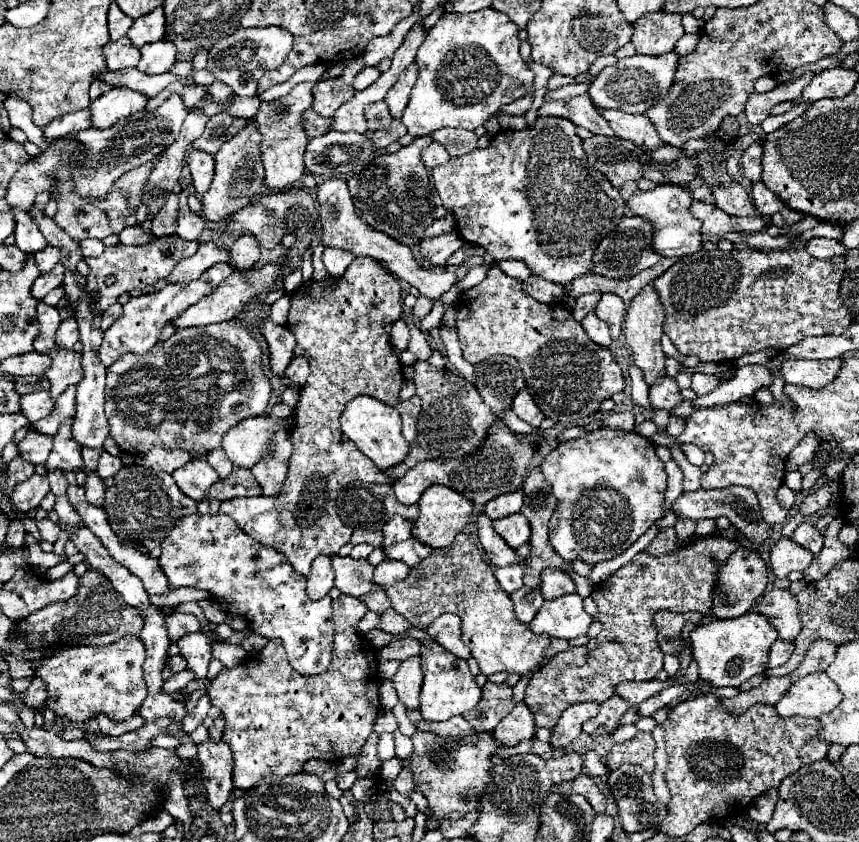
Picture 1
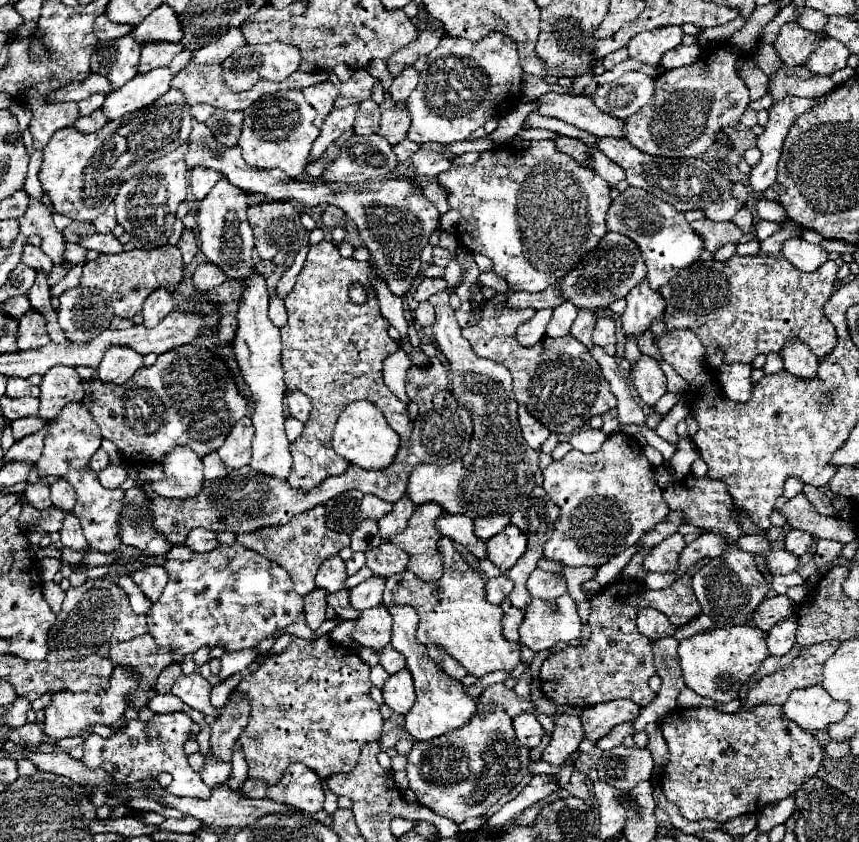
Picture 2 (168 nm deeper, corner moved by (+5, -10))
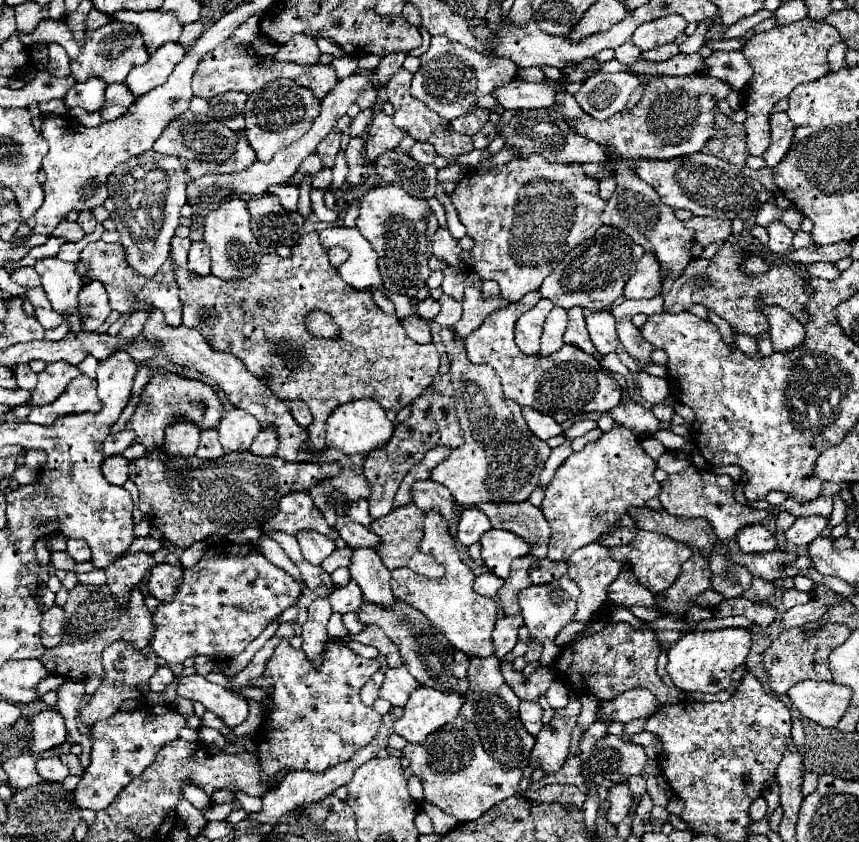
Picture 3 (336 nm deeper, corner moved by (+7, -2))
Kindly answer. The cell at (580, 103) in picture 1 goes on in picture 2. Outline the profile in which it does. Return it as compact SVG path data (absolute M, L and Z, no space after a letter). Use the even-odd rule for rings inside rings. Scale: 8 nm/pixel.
M597 137L597 149L603 151L609 159L613 159L617 165L621 165L627 173L627 183L631 187L641 187L665 203L671 203L679 211L689 209L703 209L707 219L711 221L731 221L733 215L743 207L737 199L731 197L731 179L727 179L723 173L715 171L711 165L707 165L701 159L685 157L685 159L669 159L669 157L651 157L637 147L631 147L627 139L619 137Z

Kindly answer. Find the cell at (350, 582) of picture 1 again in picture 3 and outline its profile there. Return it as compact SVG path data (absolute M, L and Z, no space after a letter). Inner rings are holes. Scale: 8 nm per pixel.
M299 531L295 535L295 539L299 541L301 553L303 557L311 563L311 565L321 565L321 561L333 553L335 543L327 537L323 537L317 531Z

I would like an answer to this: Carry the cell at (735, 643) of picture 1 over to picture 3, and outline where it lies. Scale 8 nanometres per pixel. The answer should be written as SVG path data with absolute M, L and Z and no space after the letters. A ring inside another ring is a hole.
M717 629L703 633L687 633L675 641L667 651L667 675L673 679L675 687L691 693L719 693L729 687L729 675L735 667L745 663L751 649L751 633L747 629Z

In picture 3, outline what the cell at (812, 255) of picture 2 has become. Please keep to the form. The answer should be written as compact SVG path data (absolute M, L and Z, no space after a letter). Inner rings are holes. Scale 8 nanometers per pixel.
M773 221L767 225L767 233L769 233L769 243L767 247L773 253L787 253L791 249L791 239L793 239L793 231L781 223L781 221Z

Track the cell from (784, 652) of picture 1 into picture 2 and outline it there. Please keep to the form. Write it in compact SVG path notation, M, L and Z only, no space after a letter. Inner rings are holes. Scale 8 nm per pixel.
M785 619L785 621L777 623L777 627L771 627L771 631L767 635L769 653L775 657L787 655L795 643L795 629L797 629L795 619Z

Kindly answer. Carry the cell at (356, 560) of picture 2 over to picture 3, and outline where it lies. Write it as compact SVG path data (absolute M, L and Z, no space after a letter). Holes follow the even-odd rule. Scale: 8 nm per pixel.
M351 547L335 549L335 551L325 559L325 563L321 563L321 567L323 567L327 573L333 573L337 567L347 567L349 561L351 561L351 555L353 555L353 549L351 549Z

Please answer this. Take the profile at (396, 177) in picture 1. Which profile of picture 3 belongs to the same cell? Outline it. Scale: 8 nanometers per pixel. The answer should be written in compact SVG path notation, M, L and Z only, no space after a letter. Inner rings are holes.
M397 185L375 187L361 197L357 227L377 251L377 265L383 285L393 293L407 297L417 295L417 291L425 287L425 281L431 273L427 267L427 213L431 213L431 207L425 199L415 199Z

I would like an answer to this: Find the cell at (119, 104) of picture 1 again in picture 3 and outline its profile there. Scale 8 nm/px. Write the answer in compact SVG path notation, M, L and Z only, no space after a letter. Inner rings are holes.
M165 43L161 45L145 65L137 65L131 69L129 77L127 77L127 85L131 89L133 95L145 95L147 91L151 91L157 85L163 85L169 75L173 73L173 67L187 55L187 51L183 49L183 45L179 43Z

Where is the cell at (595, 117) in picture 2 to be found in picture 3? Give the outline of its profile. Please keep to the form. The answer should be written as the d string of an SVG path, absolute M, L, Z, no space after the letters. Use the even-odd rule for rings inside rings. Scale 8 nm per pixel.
M513 79L505 87L497 87L493 97L509 111L517 109L549 109L555 103L557 83L529 83L523 79Z

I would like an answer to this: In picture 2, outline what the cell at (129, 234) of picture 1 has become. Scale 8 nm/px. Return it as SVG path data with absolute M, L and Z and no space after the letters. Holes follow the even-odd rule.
M109 233L109 235L91 235L79 241L79 245L83 245L85 249L95 249L99 253L123 253L123 245Z

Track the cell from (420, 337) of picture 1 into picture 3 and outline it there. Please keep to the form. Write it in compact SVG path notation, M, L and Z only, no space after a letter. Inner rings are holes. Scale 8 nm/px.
M327 227L319 233L321 245L327 250L335 246L345 247L349 251L347 265L339 269L339 275L353 287L375 287L383 291L383 283L377 269L377 253L369 249L369 243L359 235L357 227Z

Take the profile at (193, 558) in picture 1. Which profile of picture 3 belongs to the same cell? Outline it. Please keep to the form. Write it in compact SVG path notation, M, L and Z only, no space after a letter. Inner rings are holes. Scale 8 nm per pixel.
M257 545L211 547L195 567L185 569L175 599L157 607L153 617L157 631L151 647L167 665L177 665L197 655L225 663L245 651L285 607L295 603L299 593L299 583L269 563Z

